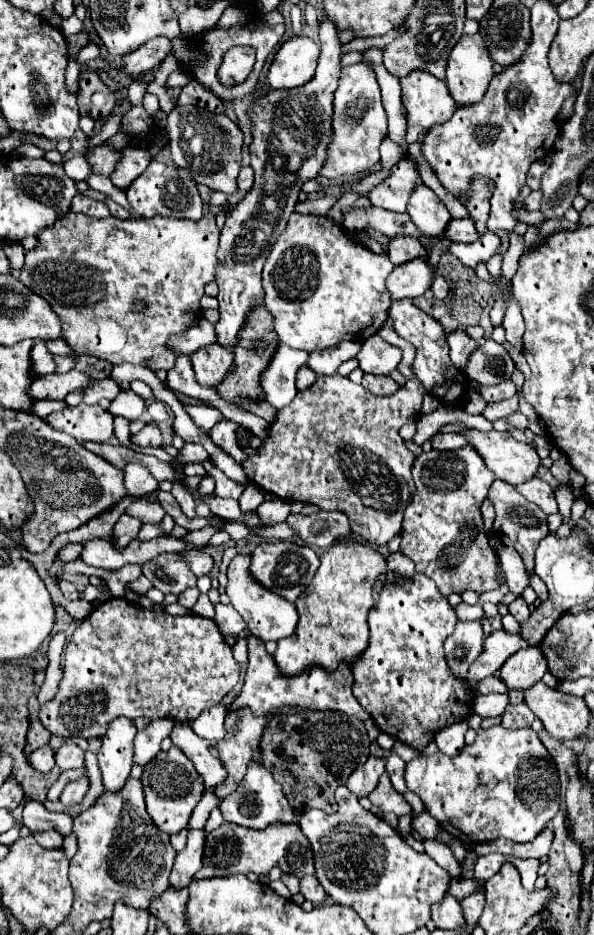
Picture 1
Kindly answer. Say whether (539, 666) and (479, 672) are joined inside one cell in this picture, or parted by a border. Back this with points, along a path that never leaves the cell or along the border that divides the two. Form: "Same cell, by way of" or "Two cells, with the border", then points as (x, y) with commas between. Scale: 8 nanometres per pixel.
Two cells, with the border (498, 674), (503, 663), (513, 653), (532, 646)

